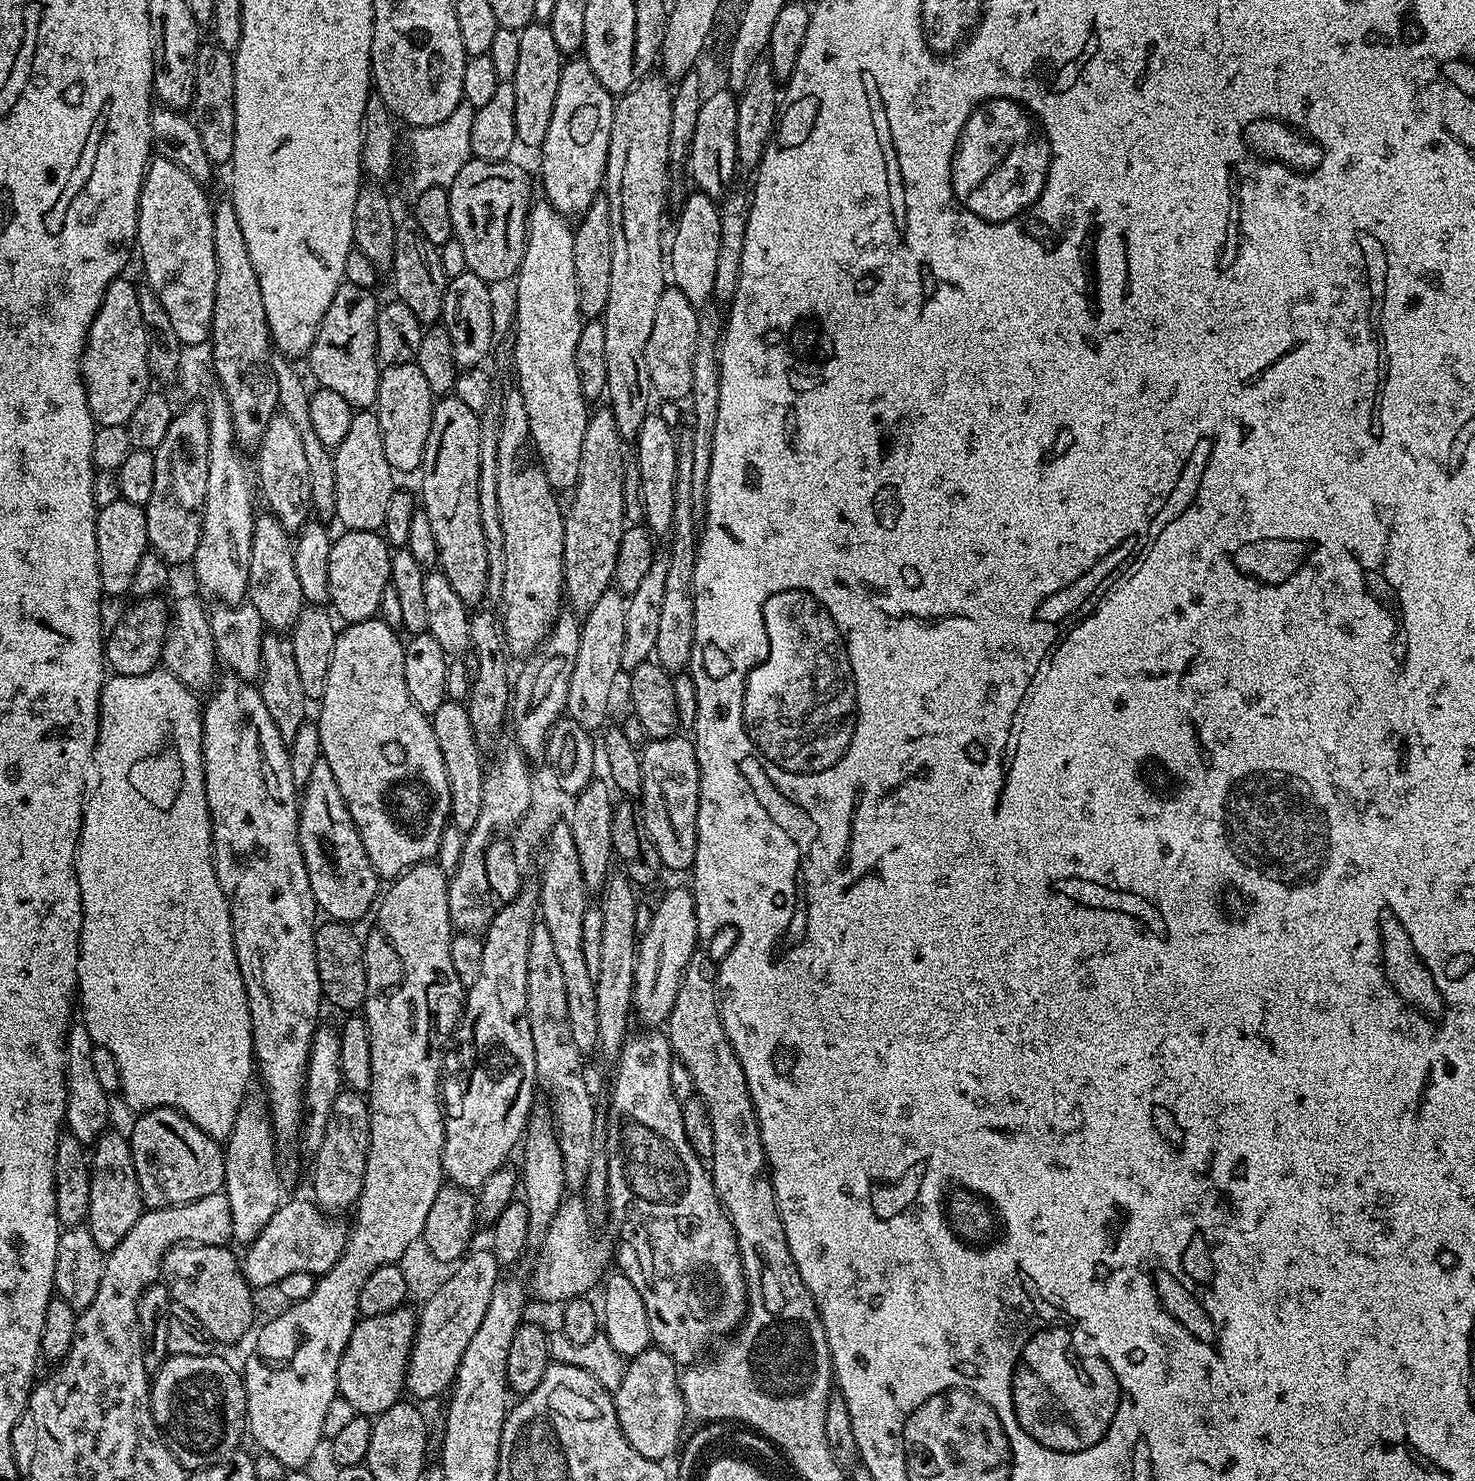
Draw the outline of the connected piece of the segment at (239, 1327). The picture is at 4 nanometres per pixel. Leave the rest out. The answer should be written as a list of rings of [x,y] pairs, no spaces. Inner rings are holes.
[[[181,1244],[164,1255],[160,1267],[163,1284],[175,1303],[186,1306],[207,1330],[213,1341],[232,1344],[252,1328],[252,1295],[254,1289],[244,1277],[241,1261],[231,1247]]]

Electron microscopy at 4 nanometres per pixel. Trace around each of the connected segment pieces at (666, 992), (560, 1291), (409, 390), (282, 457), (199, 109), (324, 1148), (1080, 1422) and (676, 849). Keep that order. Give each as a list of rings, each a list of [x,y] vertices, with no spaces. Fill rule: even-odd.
[[[687,887],[672,888],[660,900],[648,929],[643,929],[642,937],[638,942],[636,951],[636,973],[634,974],[634,994],[632,995],[632,1006],[635,1019],[640,1019],[641,1025],[656,1030],[667,1025],[670,1014],[674,1010],[674,1002],[678,998],[678,990],[681,982],[684,981],[684,972],[692,961],[692,956],[698,950],[698,941],[701,939],[698,934],[698,922],[694,914],[694,898]]]
[[[565,1199],[558,1214],[554,1214],[554,1222],[550,1222],[550,1230],[546,1230],[546,1238],[535,1253],[536,1265],[532,1268],[530,1288],[536,1291],[540,1300],[567,1302],[583,1297],[596,1283],[599,1285],[609,1271],[608,1252],[603,1242],[596,1237],[597,1229],[589,1205],[583,1199],[580,1200]]]
[[[415,362],[381,367],[374,411],[378,426],[382,426],[382,450],[386,450],[386,462],[390,462],[393,473],[415,473],[423,464],[433,403],[430,386]]]
[[[277,414],[266,426],[254,455],[254,472],[258,477],[259,491],[260,488],[264,491],[264,500],[268,503],[267,511],[276,516],[278,522],[282,522],[289,534],[299,533],[313,515],[310,470],[302,446],[302,434],[294,430],[294,422],[290,422],[282,414]]]
[[[214,42],[201,43],[198,50],[198,58],[194,62],[194,98],[190,105],[190,115],[192,117],[192,125],[198,130],[198,138],[202,138],[202,146],[206,149],[206,158],[212,160],[213,165],[227,165],[234,154],[234,62],[232,61],[233,53],[222,50]]]
[[[341,1090],[330,1106],[326,1134],[322,1146],[315,1149],[316,1161],[312,1164],[312,1192],[317,1208],[325,1213],[344,1212],[355,1205],[362,1194],[366,1178],[366,1158],[370,1150],[370,1114],[368,1101],[359,1092]]]
[[[1055,1326],[1031,1336],[1024,1347],[1024,1356],[1030,1358],[1040,1352],[1040,1368],[1044,1372],[1035,1372],[1032,1368],[1018,1366],[1012,1375],[1012,1397],[1014,1398],[1014,1414],[1022,1426],[1025,1437],[1035,1447],[1049,1448],[1055,1452],[1081,1452],[1090,1446],[1098,1446],[1108,1432],[1112,1432],[1112,1424],[1116,1424],[1119,1409],[1124,1408],[1124,1380],[1118,1380],[1114,1369],[1108,1372],[1060,1372],[1060,1352],[1056,1352],[1058,1330]]]
[[[677,734],[661,740],[649,740],[639,749],[642,766],[642,790],[638,797],[642,831],[658,852],[663,867],[669,872],[687,873],[694,862],[698,846],[698,802],[700,771],[696,745]]]

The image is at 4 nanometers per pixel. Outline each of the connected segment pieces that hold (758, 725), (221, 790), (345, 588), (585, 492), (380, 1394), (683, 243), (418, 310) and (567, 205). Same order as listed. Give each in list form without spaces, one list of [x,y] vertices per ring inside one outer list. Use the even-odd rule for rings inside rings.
[[[776,588],[776,592],[768,592],[764,604],[760,604],[760,628],[764,628],[764,656],[756,664],[748,664],[744,688],[740,688],[740,728],[744,728],[744,740],[752,744],[752,756],[764,768],[776,768],[776,772],[800,776],[800,780],[828,776],[828,772],[836,772],[848,760],[848,752],[856,744],[856,728],[860,728],[860,680],[856,680],[848,636],[844,636],[836,612],[812,588]],[[772,668],[780,676],[772,676]]]
[[[224,674],[219,677],[218,683],[211,689],[208,704],[203,705],[202,719],[204,722],[204,737],[202,738],[202,758],[204,759],[204,789],[206,790],[206,802],[212,815],[212,864],[216,867],[216,877],[220,888],[224,891],[224,897],[228,900],[228,909],[232,911],[232,933],[234,934],[234,950],[238,958],[240,973],[246,986],[248,1005],[250,1006],[250,1018],[252,1019],[252,1050],[254,1064],[258,1069],[258,1080],[261,1080],[263,1091],[268,1098],[268,1109],[272,1115],[272,1129],[276,1135],[276,1147],[281,1153],[292,1152],[298,1148],[298,1141],[302,1136],[302,1121],[304,1114],[304,1079],[308,1073],[308,1059],[310,1058],[310,1046],[316,1033],[320,1020],[320,1004],[322,1005],[322,993],[320,979],[318,978],[318,966],[316,965],[316,951],[314,950],[314,938],[318,927],[318,909],[316,899],[310,890],[310,878],[306,870],[304,855],[300,849],[300,809],[298,807],[298,789],[294,784],[290,768],[289,745],[282,738],[278,727],[270,718],[269,711],[263,701],[259,687],[253,681],[243,680],[240,676]]]
[[[347,530],[341,531],[341,536],[338,535],[333,539],[332,545],[330,546],[330,594],[328,595],[328,604],[330,605],[331,611],[335,613],[345,625],[357,624],[363,620],[371,620],[379,613],[380,603],[382,602],[382,594],[390,587],[390,581],[392,579],[392,552],[390,551],[390,545],[387,540],[384,539],[383,535],[379,531],[374,532],[349,532]]]
[[[600,406],[591,413],[586,426],[586,434],[582,434],[582,458],[578,458],[578,482],[571,493],[572,505],[567,505],[564,518],[564,596],[571,611],[580,618],[588,616],[594,610],[598,598],[613,587],[618,562],[618,542],[622,542],[622,534],[626,527],[624,518],[624,491],[622,482],[626,471],[624,464],[624,448],[626,441],[618,434],[614,426],[614,414],[611,407]]]
[[[411,1307],[395,1308],[390,1314],[378,1314],[357,1319],[354,1330],[350,1334],[350,1342],[346,1342],[346,1350],[338,1362],[338,1378],[336,1391],[338,1396],[345,1399],[353,1407],[356,1414],[375,1418],[381,1416],[390,1406],[394,1406],[400,1399],[400,1391],[406,1388],[408,1375],[408,1355],[412,1352],[412,1339],[416,1336],[416,1322],[418,1319]]]
[[[692,190],[680,208],[680,217],[676,220],[676,229],[670,232],[670,247],[666,252],[666,268],[671,283],[690,302],[703,306],[713,299],[714,273],[718,267],[718,242],[720,241],[720,210],[717,201],[705,192]],[[672,236],[672,244],[671,244]]]
[[[411,218],[401,219],[396,225],[396,241],[394,242],[394,258],[390,273],[392,284],[396,287],[395,299],[401,300],[425,326],[432,326],[443,317],[444,295],[448,289],[449,277],[442,270],[440,249],[434,242],[427,240],[422,234],[422,226]]]
[[[572,58],[561,67],[558,98],[554,98],[554,114],[550,114],[550,130],[546,130],[546,142],[538,150],[540,184],[548,195],[545,196],[547,203],[560,216],[583,216],[590,202],[601,195],[615,109],[613,93],[598,82],[587,60]]]

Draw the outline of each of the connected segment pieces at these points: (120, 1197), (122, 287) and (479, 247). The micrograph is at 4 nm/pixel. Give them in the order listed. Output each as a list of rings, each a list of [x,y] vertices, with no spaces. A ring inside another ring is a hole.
[[[115,1130],[105,1132],[91,1149],[90,1167],[90,1210],[86,1226],[94,1242],[98,1242],[98,1246],[107,1254],[118,1246],[118,1242],[122,1242],[122,1238],[126,1238],[134,1222],[138,1222],[141,1212],[145,1211],[129,1137],[119,1136]]]
[[[125,278],[110,282],[98,314],[88,331],[80,376],[84,380],[86,402],[92,419],[99,426],[127,425],[130,414],[150,390],[148,370],[148,328],[138,306],[138,288]]]
[[[470,158],[447,188],[453,237],[465,251],[468,271],[492,286],[499,280],[511,281],[520,271],[528,241],[532,188],[527,174],[512,163]]]

